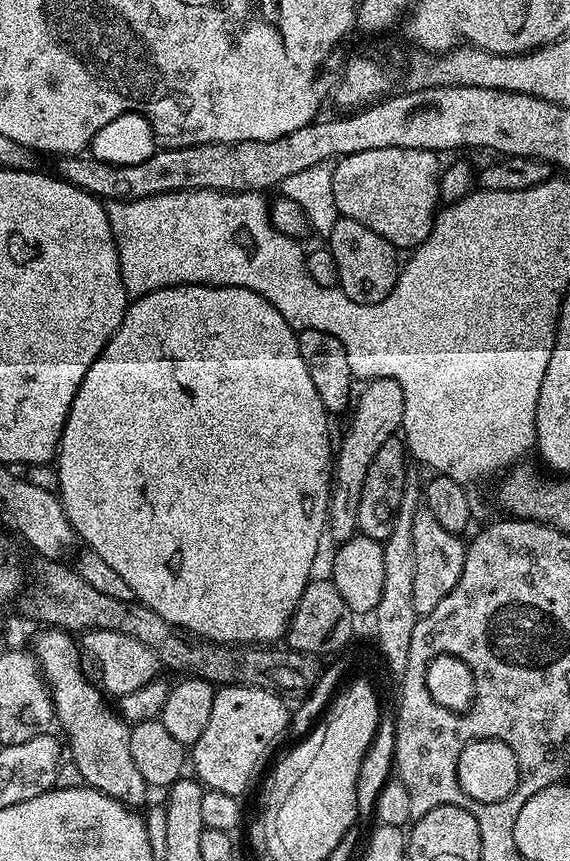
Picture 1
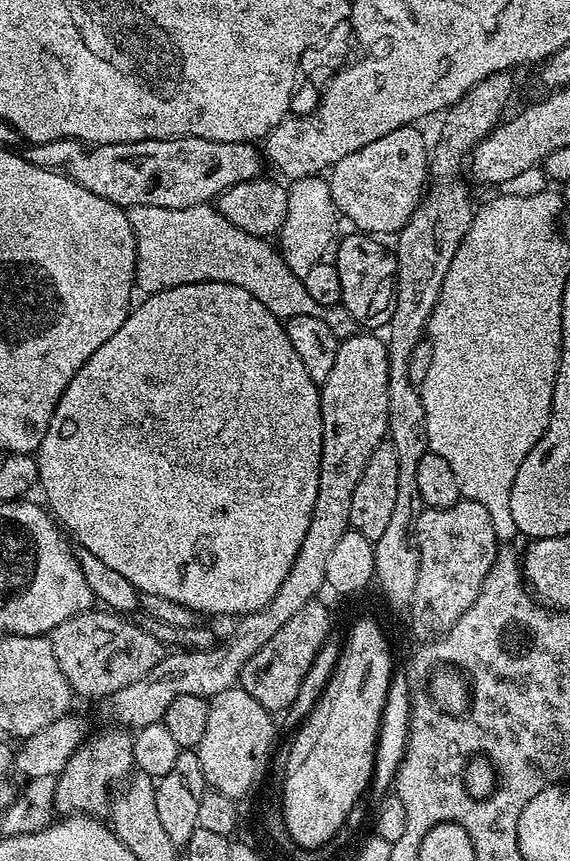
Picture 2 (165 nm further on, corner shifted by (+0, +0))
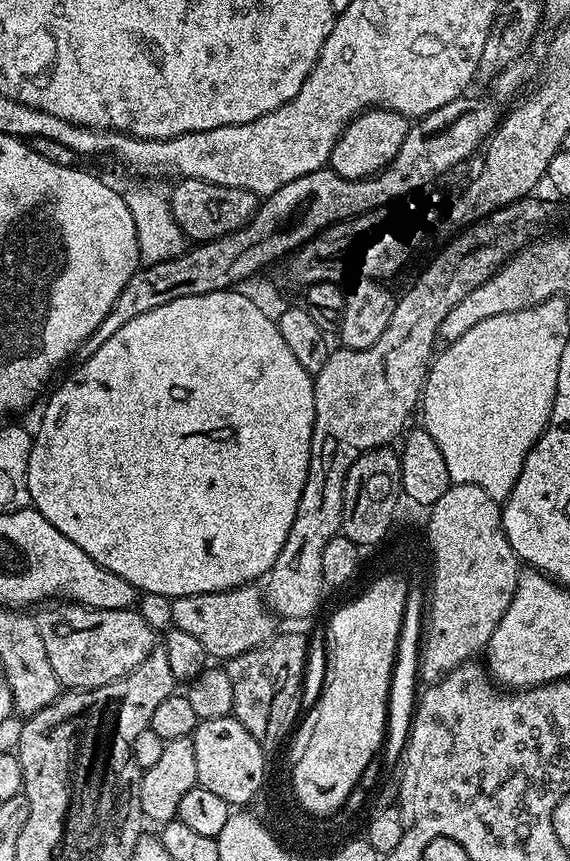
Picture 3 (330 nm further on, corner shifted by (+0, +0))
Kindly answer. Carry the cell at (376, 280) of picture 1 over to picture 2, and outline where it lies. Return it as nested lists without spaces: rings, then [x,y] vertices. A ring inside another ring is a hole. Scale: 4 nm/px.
[[[355,230],[349,233],[349,236],[341,235],[334,248],[334,263],[338,279],[342,281],[340,304],[353,320],[368,327],[365,329],[383,329],[392,316],[396,301],[396,257],[380,245],[383,243],[377,237]]]

